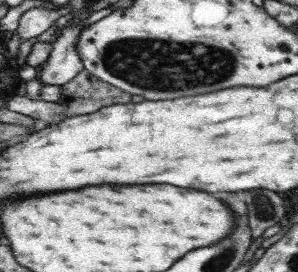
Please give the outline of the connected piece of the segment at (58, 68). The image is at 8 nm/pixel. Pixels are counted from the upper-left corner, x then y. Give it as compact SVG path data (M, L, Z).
M76 16L67 22L61 35L53 42L45 65L38 69L38 77L44 85L62 86L73 80L84 69L83 60L77 52L77 37L85 29L84 17Z

